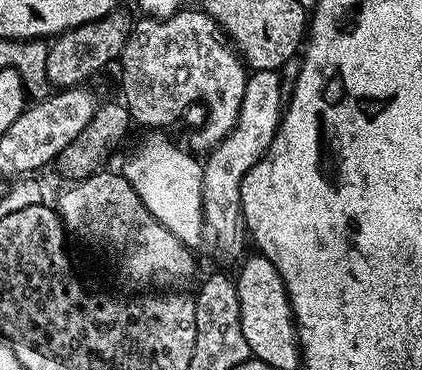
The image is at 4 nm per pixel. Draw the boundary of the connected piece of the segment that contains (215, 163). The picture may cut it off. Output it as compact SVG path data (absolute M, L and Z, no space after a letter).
M254 70L245 83L245 99L240 100L235 125L221 139L217 148L206 154L203 165L203 207L201 210L201 234L207 245L223 261L238 262L244 256L243 244L248 244L247 224L241 211L241 183L245 175L267 153L279 130L285 108L285 89L276 71Z

